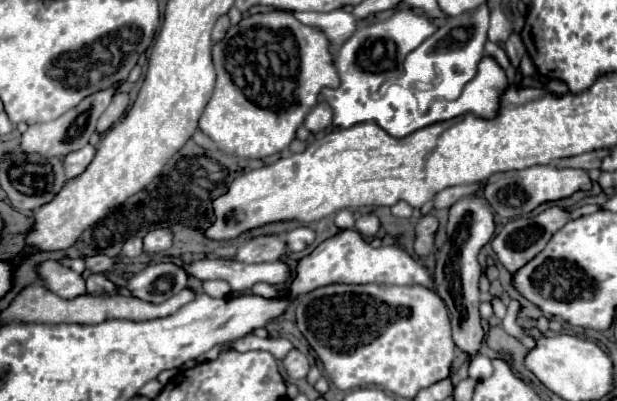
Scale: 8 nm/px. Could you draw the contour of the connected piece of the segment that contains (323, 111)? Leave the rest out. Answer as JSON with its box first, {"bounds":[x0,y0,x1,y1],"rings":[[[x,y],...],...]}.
{"bounds":[305,103,333,133],"rings":[[[317,103],[305,117],[305,127],[311,133],[319,133],[331,125],[333,119],[333,109],[327,103]]]}

